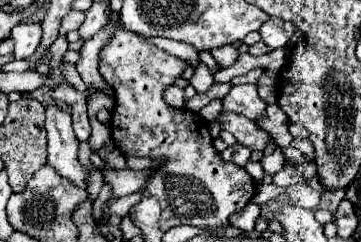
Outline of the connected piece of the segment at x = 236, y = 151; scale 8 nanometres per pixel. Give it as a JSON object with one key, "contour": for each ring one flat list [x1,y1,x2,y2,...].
{"contour":[[236,143,233,146,229,146,221,154,221,157,223,157,223,161,229,161,229,163,235,163,239,167,244,167,251,157,251,150,248,147]]}

